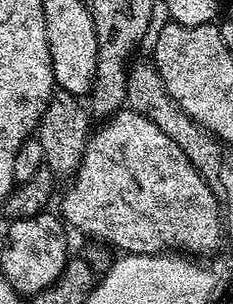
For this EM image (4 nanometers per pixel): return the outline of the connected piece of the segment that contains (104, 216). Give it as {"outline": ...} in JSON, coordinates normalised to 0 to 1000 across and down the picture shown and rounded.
{"outline":[[[524,362],[464,385],[438,408],[451,411],[442,411],[421,434],[412,424],[412,431],[386,444],[373,480],[365,484],[365,503],[348,523],[348,543],[292,595],[292,605],[300,602],[296,622],[283,625],[279,648],[262,658],[262,688],[253,688],[275,734],[292,740],[300,753],[335,750],[365,776],[403,776],[408,786],[438,789],[442,799],[472,803],[485,816],[506,816],[498,822],[506,832],[567,836],[579,842],[592,842],[609,826],[639,826],[665,816],[691,826],[695,813],[708,813],[717,803],[768,803],[773,813],[841,816],[850,826],[876,826],[906,816],[914,803],[927,803],[931,704],[910,645],[897,645],[897,632],[884,628],[888,609],[863,605],[863,592],[854,592],[845,579],[833,579],[833,566],[815,553],[803,507],[794,507],[665,401],[639,398],[605,372],[567,362]]]}

